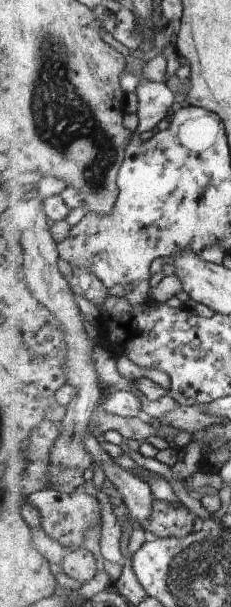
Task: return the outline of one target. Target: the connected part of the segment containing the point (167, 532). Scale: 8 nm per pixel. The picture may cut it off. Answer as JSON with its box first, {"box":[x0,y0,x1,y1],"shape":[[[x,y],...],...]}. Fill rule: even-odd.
{"box":[145,501,195,538],"shape":[[[165,501],[154,502],[153,516],[145,525],[149,538],[185,537],[193,533],[195,514],[189,511],[177,510]]]}

